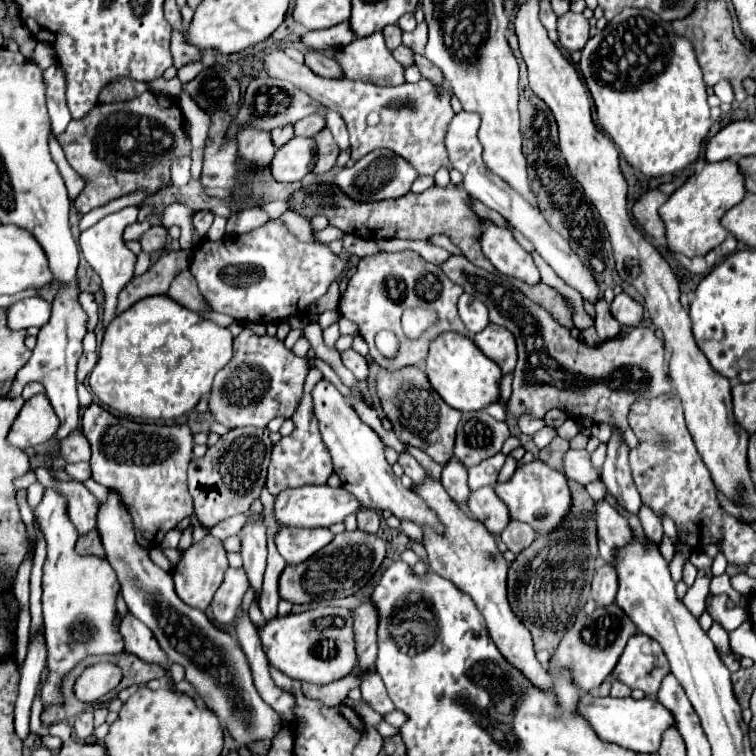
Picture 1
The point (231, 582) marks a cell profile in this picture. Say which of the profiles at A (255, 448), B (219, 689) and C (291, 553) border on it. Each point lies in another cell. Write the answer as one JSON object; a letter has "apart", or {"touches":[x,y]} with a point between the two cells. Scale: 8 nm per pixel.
{"A":"apart","B":{"touches":[216,624]},"C":"apart"}

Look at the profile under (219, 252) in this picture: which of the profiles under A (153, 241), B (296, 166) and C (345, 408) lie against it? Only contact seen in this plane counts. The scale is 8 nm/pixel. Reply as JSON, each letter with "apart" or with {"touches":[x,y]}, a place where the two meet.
{"A":"apart","B":"apart","C":"apart"}

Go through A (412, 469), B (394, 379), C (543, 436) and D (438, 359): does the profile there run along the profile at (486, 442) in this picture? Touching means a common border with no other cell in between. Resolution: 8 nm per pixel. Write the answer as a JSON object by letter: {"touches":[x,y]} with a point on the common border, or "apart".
{"A":"apart","B":{"touches":[455,434]},"C":"apart","D":{"touches":[472,410]}}

